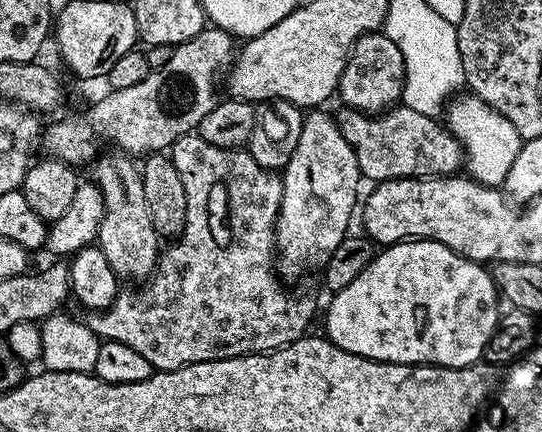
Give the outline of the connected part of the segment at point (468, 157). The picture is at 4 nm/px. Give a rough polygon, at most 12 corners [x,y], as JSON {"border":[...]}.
{"border":[[472,92],[448,103],[468,177],[500,187],[523,139]]}

